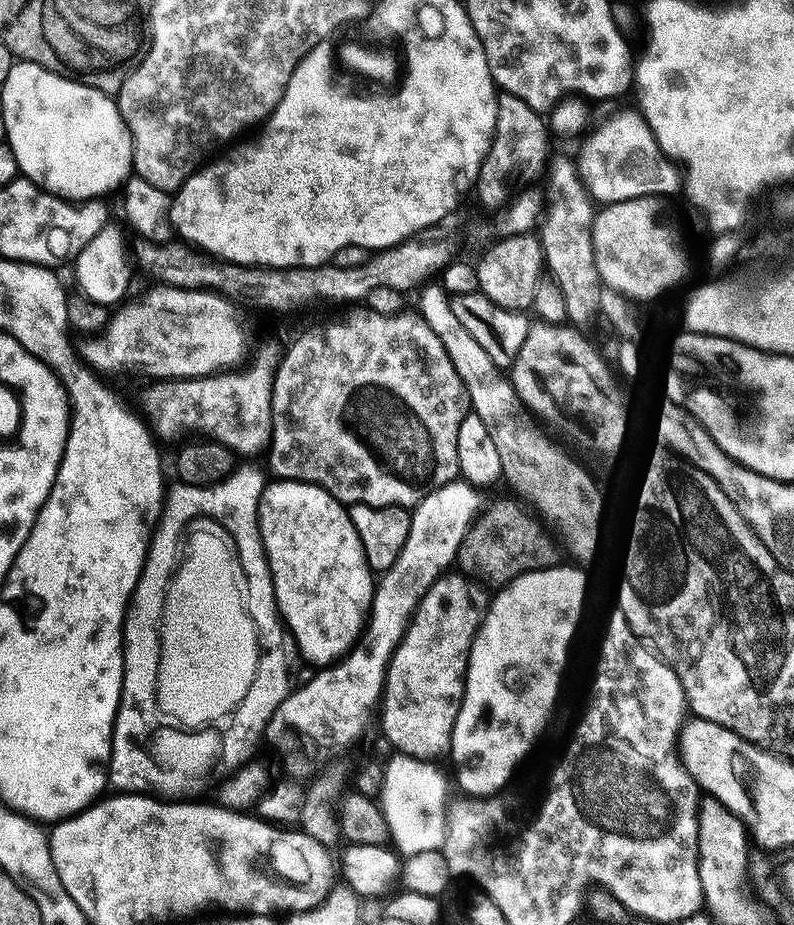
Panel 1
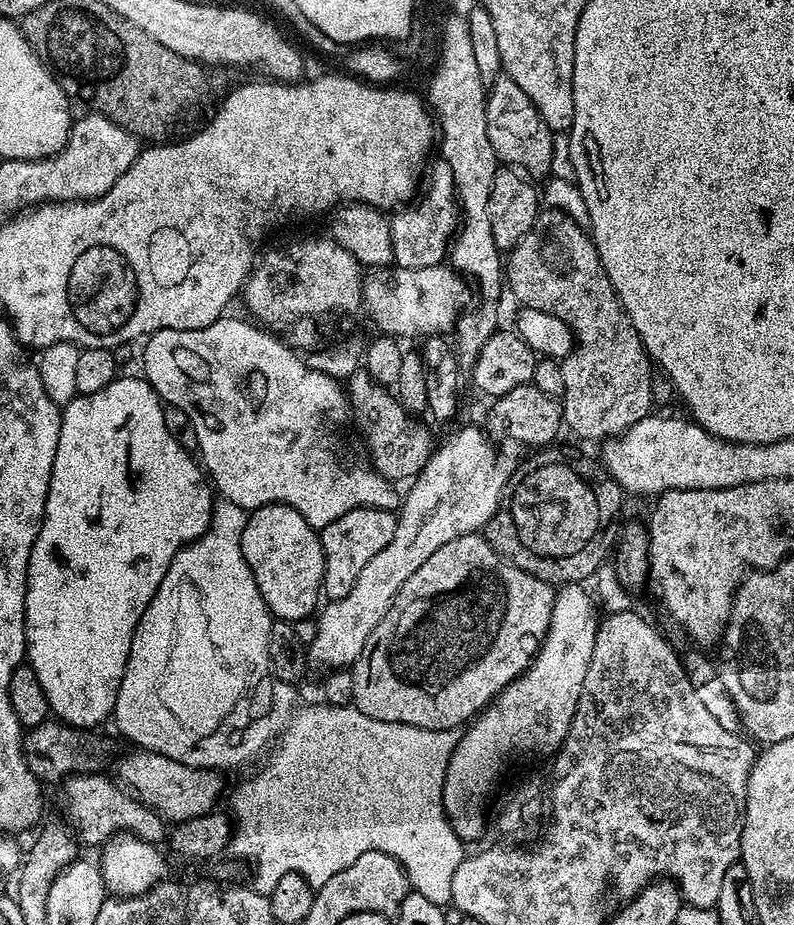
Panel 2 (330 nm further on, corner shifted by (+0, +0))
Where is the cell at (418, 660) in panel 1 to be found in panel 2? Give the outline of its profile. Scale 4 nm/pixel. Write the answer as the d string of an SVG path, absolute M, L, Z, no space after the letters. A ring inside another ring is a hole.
M471 532L454 538L454 542L446 542L446 546L438 546L438 550L434 550L434 554L430 554L430 558L426 558L426 562L422 562L422 566L418 566L418 570L414 570L414 574L406 578L406 582L402 582L402 590L398 590L398 594L392 600L390 610L386 610L382 622L374 626L374 634L366 638L366 646L362 646L362 654L358 654L356 663L351 665L350 671L354 678L352 704L362 714L370 718L378 718L378 722L418 726L435 732L456 730L467 725L492 703L504 687L517 680L532 665L532 660L540 650L540 643L543 642L544 635L548 633L550 614L557 595L557 589L553 585L534 578L534 574L526 574L518 570L518 566L514 566L509 560L502 559L483 535Z

